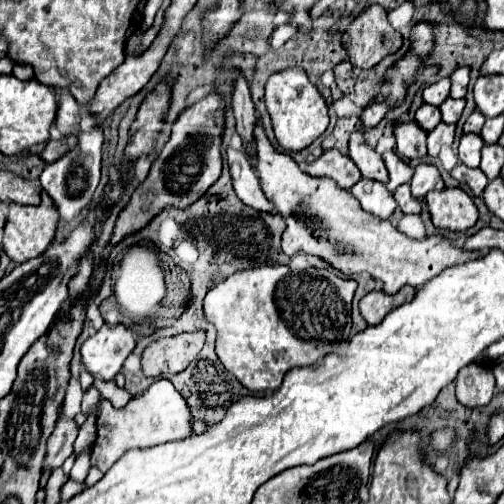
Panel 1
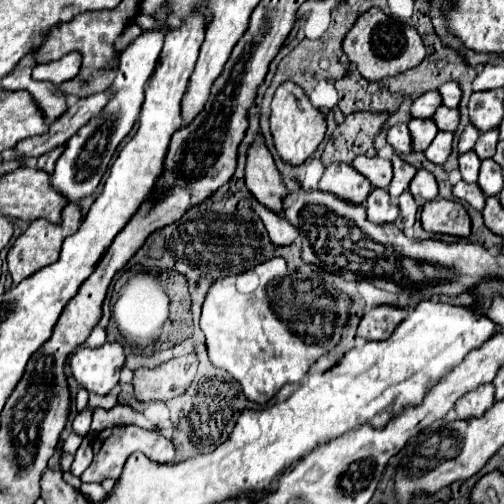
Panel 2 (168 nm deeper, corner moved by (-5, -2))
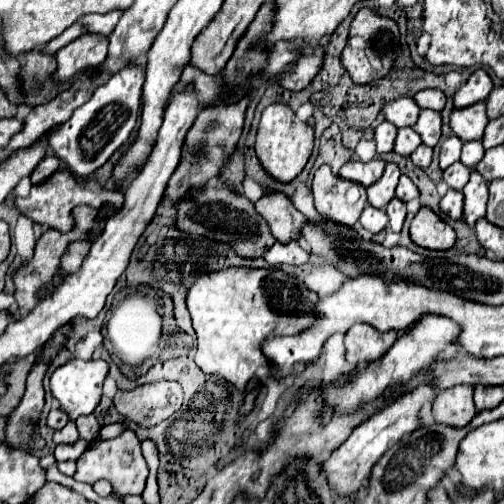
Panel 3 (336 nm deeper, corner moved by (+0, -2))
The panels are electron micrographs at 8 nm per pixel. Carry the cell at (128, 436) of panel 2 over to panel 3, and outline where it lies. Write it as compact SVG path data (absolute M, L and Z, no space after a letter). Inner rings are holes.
M125 430L117 438L99 442L95 448L85 450L77 460L77 472L73 478L77 482L87 482L87 484L93 484L97 480L109 480L115 494L127 496L127 494L141 494L143 492L147 474L149 474L149 468L147 468L143 454L141 454L141 442L133 432Z

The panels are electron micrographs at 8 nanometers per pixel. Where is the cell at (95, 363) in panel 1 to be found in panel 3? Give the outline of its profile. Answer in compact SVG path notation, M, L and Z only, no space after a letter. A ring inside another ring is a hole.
M69 360L51 374L49 390L59 402L59 408L67 412L69 422L79 416L87 416L101 400L101 386L109 372L103 360Z

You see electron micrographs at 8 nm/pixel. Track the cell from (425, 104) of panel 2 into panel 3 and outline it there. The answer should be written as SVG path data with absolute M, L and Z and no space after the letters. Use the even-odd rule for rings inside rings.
M397 98L391 100L383 106L383 116L387 122L391 122L397 128L405 128L405 126L413 126L417 116L419 116L419 108L415 108L415 102L411 98Z

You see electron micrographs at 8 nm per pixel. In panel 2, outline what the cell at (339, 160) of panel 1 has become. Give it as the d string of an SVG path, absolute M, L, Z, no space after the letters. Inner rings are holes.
M330 164L324 172L324 176L320 178L318 184L320 190L324 192L332 192L344 200L352 200L352 202L364 202L368 192L372 190L372 184L366 176L360 176L358 170L354 170L350 164Z

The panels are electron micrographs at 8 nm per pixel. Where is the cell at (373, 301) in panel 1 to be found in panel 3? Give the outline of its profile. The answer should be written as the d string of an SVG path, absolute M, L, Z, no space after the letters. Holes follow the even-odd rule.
M355 324L345 334L345 358L349 364L379 360L397 340L397 332L377 332L369 324Z

